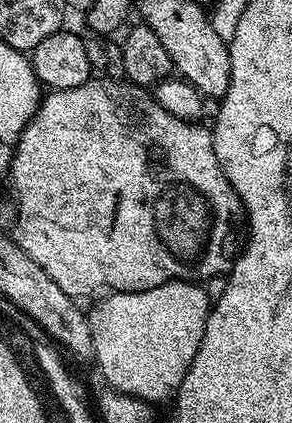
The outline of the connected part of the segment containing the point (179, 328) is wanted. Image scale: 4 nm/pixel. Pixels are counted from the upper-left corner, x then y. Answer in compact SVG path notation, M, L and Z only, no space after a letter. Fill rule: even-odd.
M174 281L164 283L146 291L113 291L91 311L93 333L92 358L97 359L97 367L110 388L136 399L155 405L160 399L174 394L181 386L183 377L203 341L205 322L211 310L211 295L204 286L196 283Z

